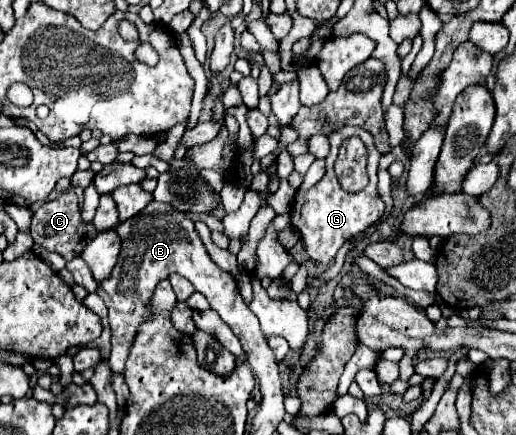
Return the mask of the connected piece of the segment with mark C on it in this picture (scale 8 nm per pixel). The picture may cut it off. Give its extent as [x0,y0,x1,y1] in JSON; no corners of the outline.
[31,191,97,261]

